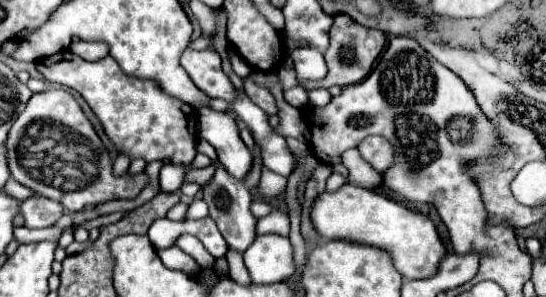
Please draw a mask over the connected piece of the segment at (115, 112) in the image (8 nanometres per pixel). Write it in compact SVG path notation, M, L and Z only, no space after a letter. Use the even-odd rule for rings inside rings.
M69 50L37 62L37 70L49 80L77 90L91 110L101 120L107 136L131 158L145 158L147 162L165 160L175 164L189 164L195 158L197 138L197 108L167 96L153 80L139 80L127 76L111 56L97 62L87 62Z

